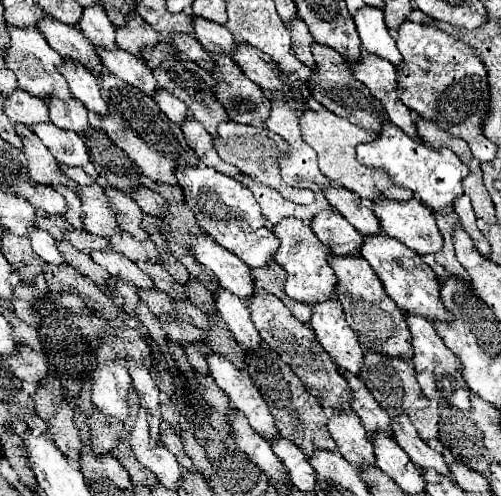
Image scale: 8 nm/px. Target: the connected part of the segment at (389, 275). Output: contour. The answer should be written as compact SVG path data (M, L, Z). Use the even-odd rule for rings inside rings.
M378 233L378 235L366 235L364 243L360 247L360 255L368 261L368 265L374 269L382 285L386 287L386 293L390 299L402 309L402 311L412 311L416 315L430 319L440 319L440 321L452 321L452 315L444 309L442 299L440 299L440 285L436 281L436 275L432 267L428 267L418 253L402 245L400 241Z

